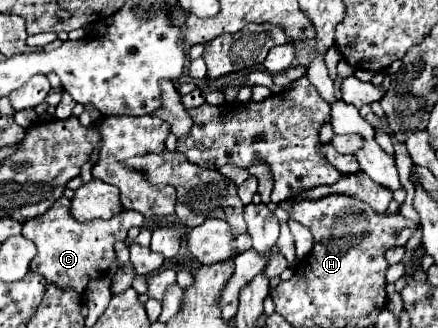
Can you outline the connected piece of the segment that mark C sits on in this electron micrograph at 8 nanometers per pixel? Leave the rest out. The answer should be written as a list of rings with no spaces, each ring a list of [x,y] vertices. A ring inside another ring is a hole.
[[[57,199],[43,215],[23,223],[23,237],[35,243],[37,257],[31,261],[31,271],[43,275],[47,285],[57,285],[67,291],[73,289],[83,293],[87,283],[105,277],[109,265],[115,261],[115,241],[125,241],[131,227],[143,227],[145,217],[135,211],[123,211],[109,221],[95,219],[89,223],[79,223],[69,213],[69,199]]]

